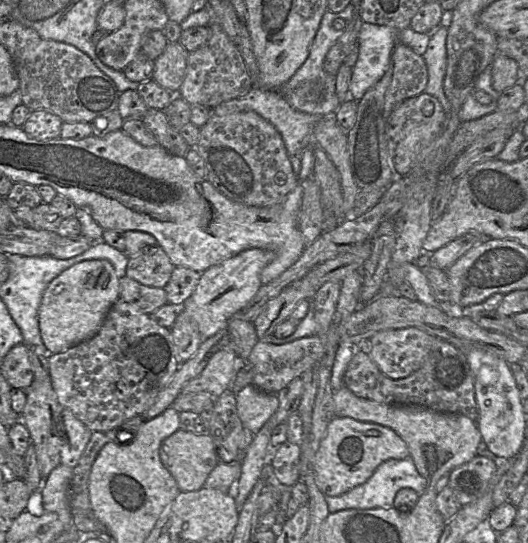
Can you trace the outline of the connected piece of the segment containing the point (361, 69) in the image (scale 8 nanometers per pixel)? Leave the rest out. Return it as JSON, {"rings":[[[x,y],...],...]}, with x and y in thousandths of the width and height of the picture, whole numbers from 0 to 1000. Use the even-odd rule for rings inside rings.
{"rings":[[[688,41],[678,68],[680,101],[669,123],[663,151],[665,180],[672,186],[684,184],[686,179],[725,144],[737,125],[741,101],[752,79],[758,77],[777,87],[786,98],[801,105],[809,92],[813,74],[814,63],[792,61],[778,50],[750,57],[737,48]]]}

